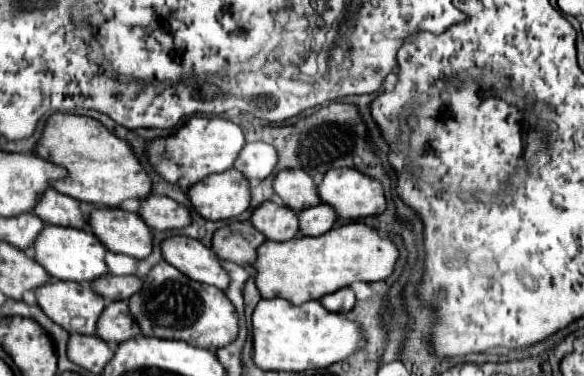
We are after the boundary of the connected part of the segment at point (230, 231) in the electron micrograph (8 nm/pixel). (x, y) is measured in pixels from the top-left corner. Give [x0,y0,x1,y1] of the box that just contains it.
[212,222,266,266]

